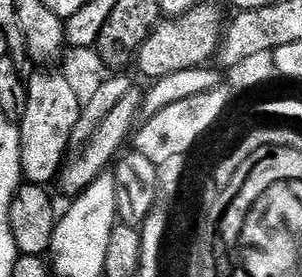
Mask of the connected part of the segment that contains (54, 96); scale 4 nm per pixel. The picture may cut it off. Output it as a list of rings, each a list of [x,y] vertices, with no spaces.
[[[61,72],[55,74],[29,74],[25,91],[25,112],[21,115],[21,173],[26,183],[48,187],[61,173],[67,162],[65,153],[71,150],[70,142],[75,124],[81,117],[82,104],[67,84]]]

